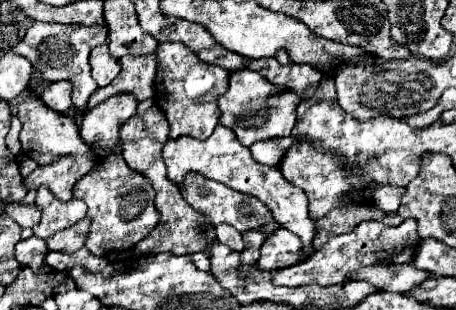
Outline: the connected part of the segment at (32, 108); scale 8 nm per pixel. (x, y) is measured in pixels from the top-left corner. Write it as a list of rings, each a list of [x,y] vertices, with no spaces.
[[[29,96],[27,100],[23,100],[19,104],[17,116],[23,122],[23,130],[21,130],[23,152],[27,156],[31,156],[37,164],[51,164],[59,156],[83,156],[83,154],[91,152],[91,148],[87,148],[87,144],[83,144],[83,140],[79,140],[79,128],[75,126],[73,118],[57,114],[55,110],[47,108],[39,98]]]

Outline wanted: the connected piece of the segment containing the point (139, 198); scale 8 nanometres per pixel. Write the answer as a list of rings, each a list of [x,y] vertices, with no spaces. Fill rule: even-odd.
[[[119,152],[107,154],[99,172],[83,176],[83,180],[73,186],[73,198],[87,204],[87,218],[91,220],[91,226],[85,248],[95,256],[131,250],[159,224],[159,212],[153,204],[155,190],[147,184],[145,176],[139,176],[139,172],[125,164]]]

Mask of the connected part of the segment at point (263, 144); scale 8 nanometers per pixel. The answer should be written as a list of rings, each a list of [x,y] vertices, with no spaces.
[[[293,134],[287,138],[279,138],[279,142],[269,142],[269,140],[261,140],[249,146],[249,152],[253,156],[255,162],[275,166],[281,160],[281,152],[287,152],[287,148],[295,144],[296,140],[304,140],[304,138],[295,138]]]

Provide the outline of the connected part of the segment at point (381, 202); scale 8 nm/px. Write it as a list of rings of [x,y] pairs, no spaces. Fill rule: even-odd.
[[[379,186],[379,188],[373,188],[373,206],[385,210],[385,212],[395,212],[399,208],[399,196],[403,194],[401,188],[395,188],[395,186]]]

